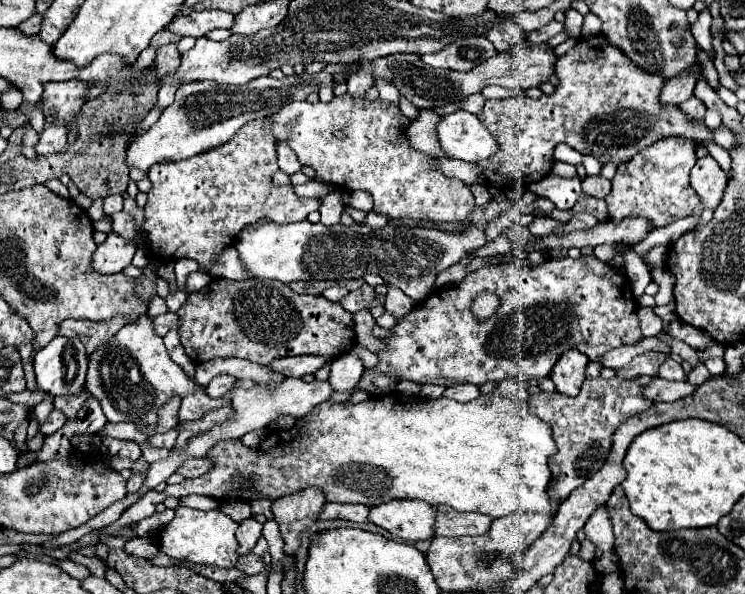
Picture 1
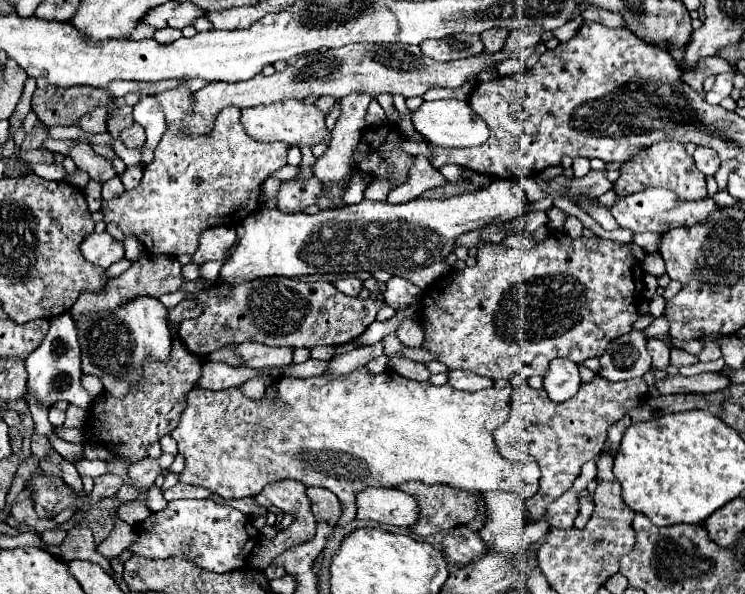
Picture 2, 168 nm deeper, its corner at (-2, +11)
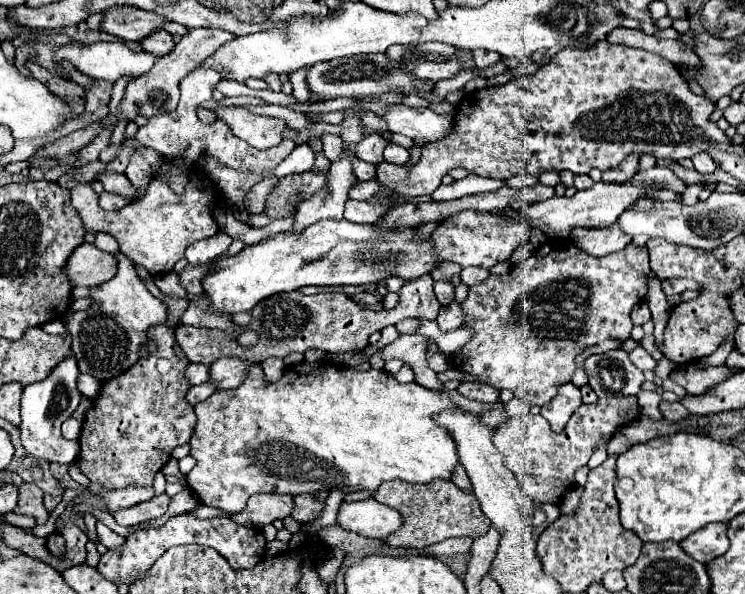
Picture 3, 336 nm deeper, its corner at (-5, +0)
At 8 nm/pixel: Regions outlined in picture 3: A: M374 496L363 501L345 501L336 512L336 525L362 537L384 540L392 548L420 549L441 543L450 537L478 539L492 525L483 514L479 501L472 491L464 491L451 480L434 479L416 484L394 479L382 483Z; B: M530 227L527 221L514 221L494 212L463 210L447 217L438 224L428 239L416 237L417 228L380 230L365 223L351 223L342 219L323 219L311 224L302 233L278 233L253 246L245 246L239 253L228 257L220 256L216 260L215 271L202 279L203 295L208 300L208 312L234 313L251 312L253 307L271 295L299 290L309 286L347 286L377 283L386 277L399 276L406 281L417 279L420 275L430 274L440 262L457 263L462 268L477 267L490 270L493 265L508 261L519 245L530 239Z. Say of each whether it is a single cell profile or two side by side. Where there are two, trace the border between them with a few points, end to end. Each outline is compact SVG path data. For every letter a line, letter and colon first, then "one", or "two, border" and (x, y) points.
A: two, border (374, 496), (378, 502), (394, 508), (402, 519), (400, 527), (383, 539)
B: two, border (430, 238), (431, 249), (439, 262)

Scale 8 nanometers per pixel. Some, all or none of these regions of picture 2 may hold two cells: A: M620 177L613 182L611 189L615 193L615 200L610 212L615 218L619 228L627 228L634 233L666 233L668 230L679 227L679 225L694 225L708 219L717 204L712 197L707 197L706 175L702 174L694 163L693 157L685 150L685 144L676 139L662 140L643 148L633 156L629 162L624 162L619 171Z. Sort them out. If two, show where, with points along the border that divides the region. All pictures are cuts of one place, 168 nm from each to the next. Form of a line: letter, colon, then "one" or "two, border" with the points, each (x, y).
A: two, border (706, 197), (688, 202), (678, 198), (663, 186), (649, 186), (617, 199)

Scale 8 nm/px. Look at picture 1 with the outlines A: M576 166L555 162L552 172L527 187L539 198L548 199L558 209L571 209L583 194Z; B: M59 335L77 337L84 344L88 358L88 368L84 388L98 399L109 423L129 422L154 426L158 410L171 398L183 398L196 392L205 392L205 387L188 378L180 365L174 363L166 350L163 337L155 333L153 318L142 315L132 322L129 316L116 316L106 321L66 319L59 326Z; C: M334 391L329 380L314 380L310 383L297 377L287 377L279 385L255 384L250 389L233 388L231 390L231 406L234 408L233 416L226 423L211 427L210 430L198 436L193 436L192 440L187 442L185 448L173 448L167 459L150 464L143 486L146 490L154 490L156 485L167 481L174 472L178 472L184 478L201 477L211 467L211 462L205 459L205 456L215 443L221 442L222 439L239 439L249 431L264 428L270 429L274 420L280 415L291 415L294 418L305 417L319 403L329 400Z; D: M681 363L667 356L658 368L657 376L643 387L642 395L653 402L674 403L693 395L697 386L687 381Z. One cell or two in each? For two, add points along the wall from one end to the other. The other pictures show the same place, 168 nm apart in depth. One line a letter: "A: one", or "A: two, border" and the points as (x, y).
A: two, border (550, 172), (560, 178), (576, 176)
B: two, border (128, 322), (108, 338), (89, 356)
C: two, border (204, 458), (189, 457), (176, 469), (177, 471)
D: two, border (656, 376), (672, 380), (686, 380)

